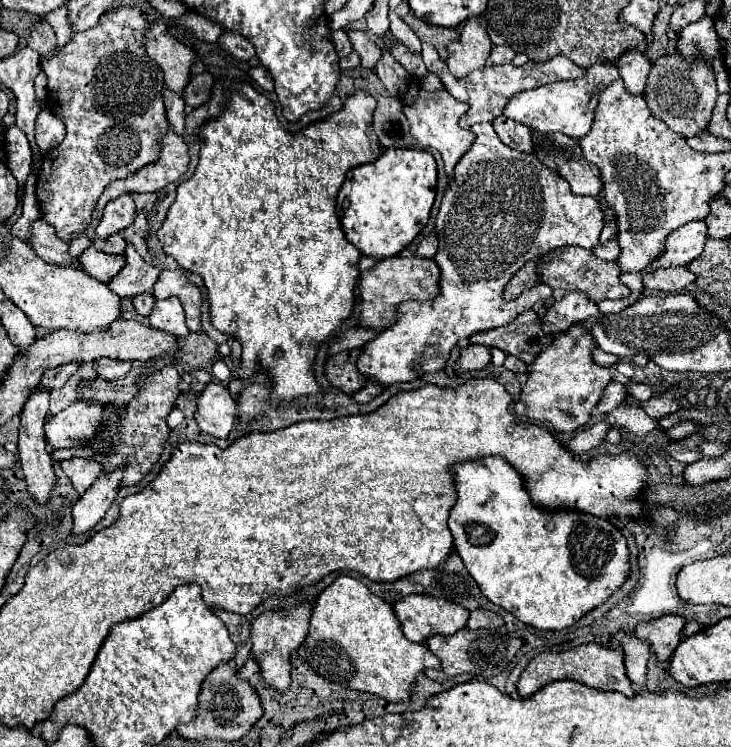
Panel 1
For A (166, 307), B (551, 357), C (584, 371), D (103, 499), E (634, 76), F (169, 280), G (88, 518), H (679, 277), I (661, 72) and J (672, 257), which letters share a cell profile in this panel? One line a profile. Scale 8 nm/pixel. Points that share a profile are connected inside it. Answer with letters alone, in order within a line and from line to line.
A
B C
D G
E
F
H
I
J

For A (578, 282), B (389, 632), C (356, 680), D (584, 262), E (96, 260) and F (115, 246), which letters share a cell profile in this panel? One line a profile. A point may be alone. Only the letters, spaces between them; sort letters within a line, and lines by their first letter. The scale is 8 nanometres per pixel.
A D
B C
E
F

